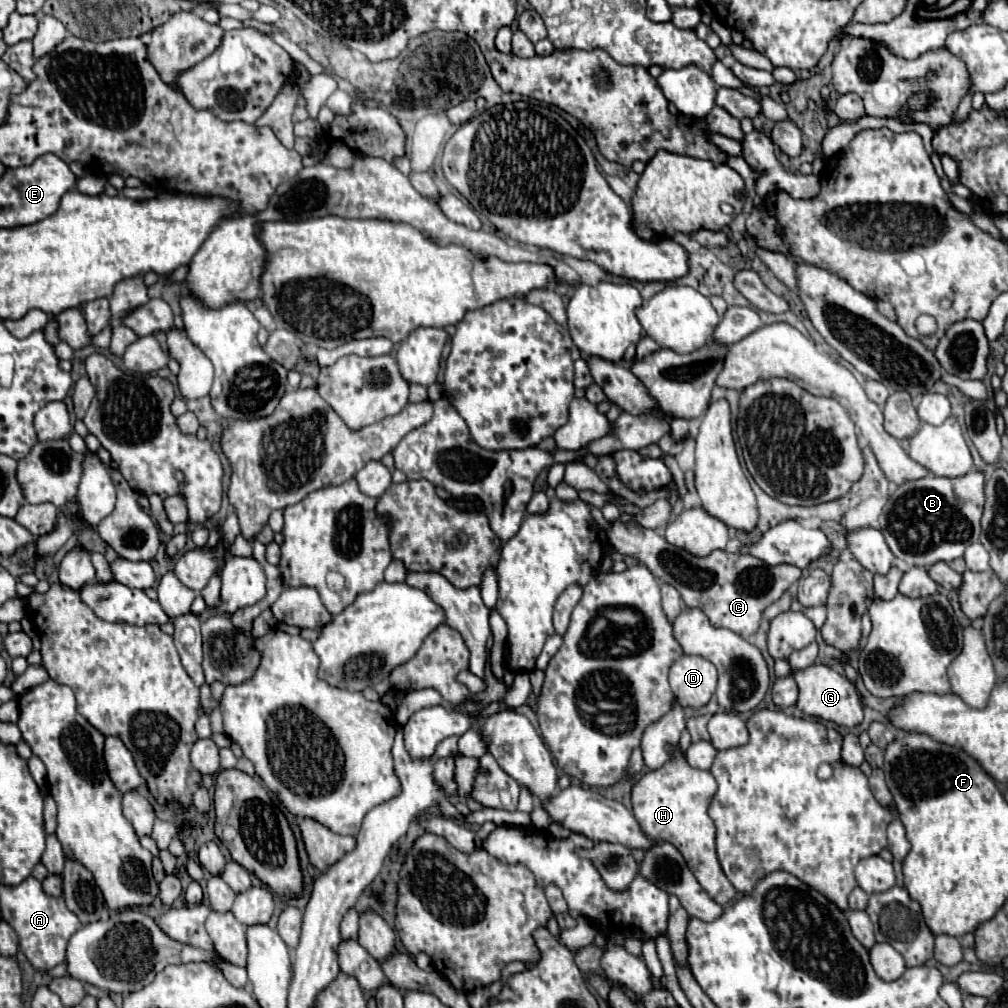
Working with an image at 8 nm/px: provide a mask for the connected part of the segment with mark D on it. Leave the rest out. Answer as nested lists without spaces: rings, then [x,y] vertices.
[[[682,655],[670,667],[670,687],[682,707],[702,707],[716,691],[716,667],[698,655]]]

